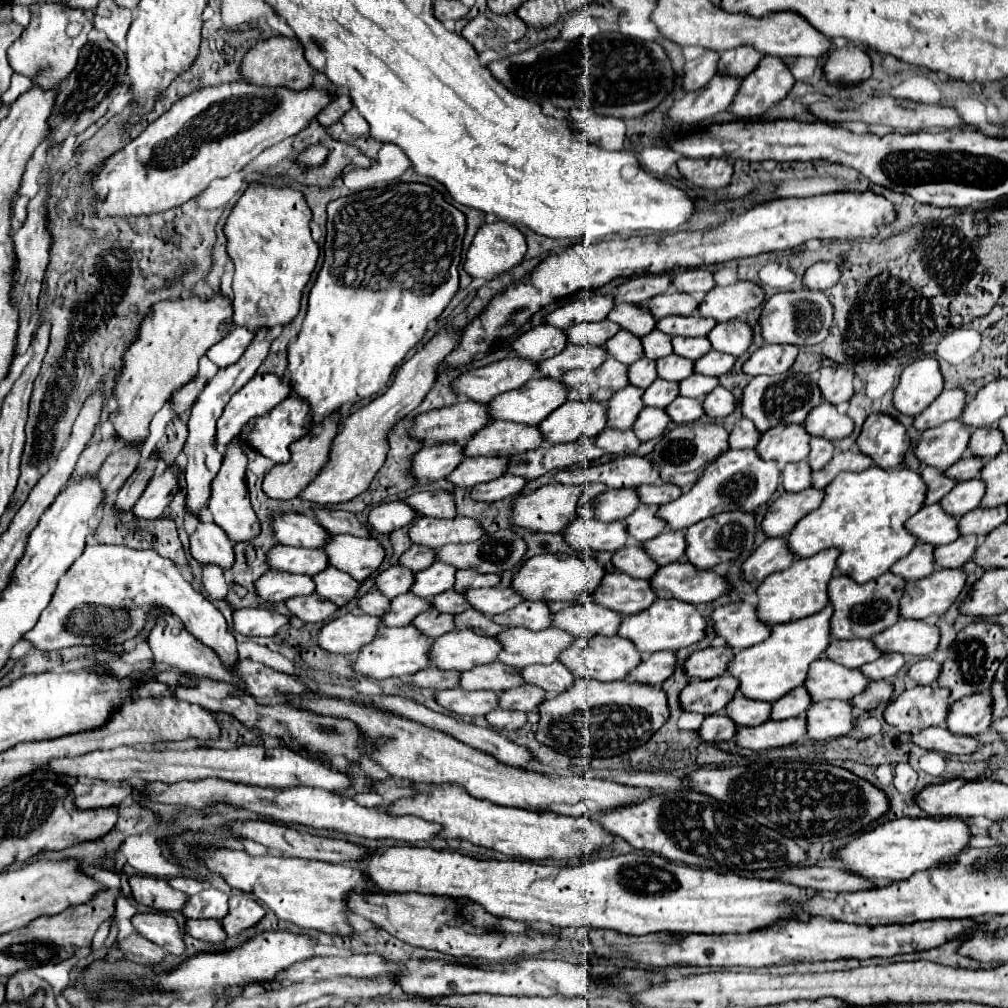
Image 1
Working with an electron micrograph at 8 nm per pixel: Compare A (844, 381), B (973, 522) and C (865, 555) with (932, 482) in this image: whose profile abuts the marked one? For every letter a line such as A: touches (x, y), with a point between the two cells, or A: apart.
A: apart
B: apart
C: touches (925, 487)

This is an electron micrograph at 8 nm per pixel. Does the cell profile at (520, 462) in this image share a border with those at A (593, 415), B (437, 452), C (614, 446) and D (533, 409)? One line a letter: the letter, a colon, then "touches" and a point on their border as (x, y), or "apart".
A: touches (560, 443)
B: apart
C: touches (593, 445)
D: apart

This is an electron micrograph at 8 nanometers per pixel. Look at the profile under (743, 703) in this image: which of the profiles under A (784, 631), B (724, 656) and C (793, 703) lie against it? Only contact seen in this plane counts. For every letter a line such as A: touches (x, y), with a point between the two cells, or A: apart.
A: touches (753, 698)
B: apart
C: touches (769, 712)

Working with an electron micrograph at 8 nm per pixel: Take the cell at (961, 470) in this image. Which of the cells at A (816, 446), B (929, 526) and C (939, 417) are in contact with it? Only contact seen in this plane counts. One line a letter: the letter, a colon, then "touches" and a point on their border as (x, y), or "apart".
A: apart
B: apart
C: apart

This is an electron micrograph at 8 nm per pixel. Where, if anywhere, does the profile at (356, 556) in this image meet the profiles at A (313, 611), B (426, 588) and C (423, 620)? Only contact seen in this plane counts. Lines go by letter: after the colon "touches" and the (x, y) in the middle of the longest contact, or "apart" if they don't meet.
A: apart
B: apart
C: apart

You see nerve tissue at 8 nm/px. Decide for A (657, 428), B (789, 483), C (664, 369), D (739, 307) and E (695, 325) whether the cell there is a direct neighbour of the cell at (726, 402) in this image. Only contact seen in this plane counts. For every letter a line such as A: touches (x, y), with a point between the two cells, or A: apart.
A: apart
B: apart
C: apart
D: apart
E: apart

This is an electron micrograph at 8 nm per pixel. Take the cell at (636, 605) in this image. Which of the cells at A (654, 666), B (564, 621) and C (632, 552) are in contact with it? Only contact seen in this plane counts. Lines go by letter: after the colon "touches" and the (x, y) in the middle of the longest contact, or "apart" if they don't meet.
A: apart
B: touches (603, 607)
C: touches (631, 576)

